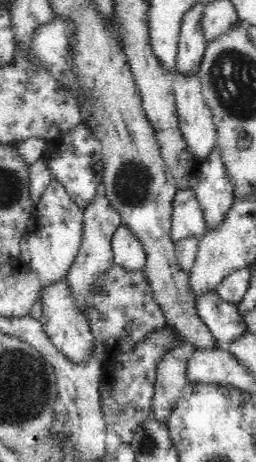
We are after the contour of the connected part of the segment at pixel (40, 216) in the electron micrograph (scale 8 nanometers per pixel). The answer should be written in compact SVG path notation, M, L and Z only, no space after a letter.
M54 177L37 204L21 241L20 259L28 264L29 269L34 270L44 287L66 278L69 267L72 267L83 238L84 213Z

